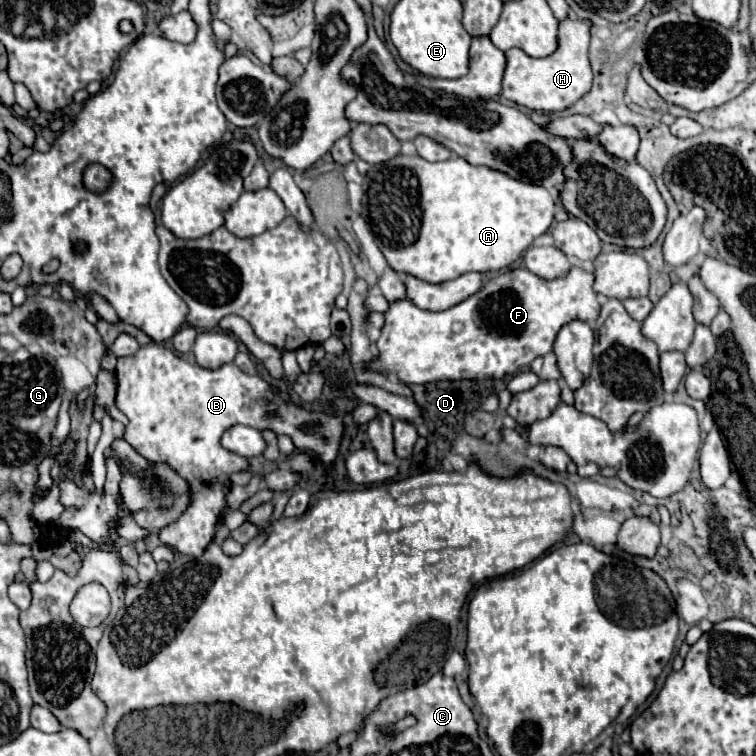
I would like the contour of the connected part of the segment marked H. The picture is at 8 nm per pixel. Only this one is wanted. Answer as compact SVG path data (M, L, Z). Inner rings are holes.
M562 19L558 31L558 49L542 59L528 57L522 49L506 51L508 65L502 81L502 95L518 105L524 105L534 111L556 113L574 105L580 97L590 91L592 85L592 69L588 61L588 45L590 45L590 19Z

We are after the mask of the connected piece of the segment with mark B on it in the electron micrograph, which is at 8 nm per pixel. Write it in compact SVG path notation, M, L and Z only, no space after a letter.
M151 342L150 345L140 347L136 355L130 357L118 357L116 365L116 407L126 413L130 423L126 425L124 439L148 461L156 463L168 463L174 467L192 487L192 503L186 509L186 513L172 525L164 527L160 531L160 541L184 555L200 557L208 543L212 541L214 527L218 521L220 511L226 507L226 493L228 493L228 475L234 471L249 470L248 460L239 455L234 455L220 447L222 433L232 425L250 425L263 431L270 429L277 435L288 435L298 451L312 453L316 461L322 463L326 471L334 465L342 435L344 435L344 423L338 415L328 415L324 411L306 411L304 407L296 405L288 393L272 387L268 381L264 381L260 375L246 375L242 369L238 369L234 363L228 363L220 369L202 369L196 363L190 363L188 359L163 344Z

